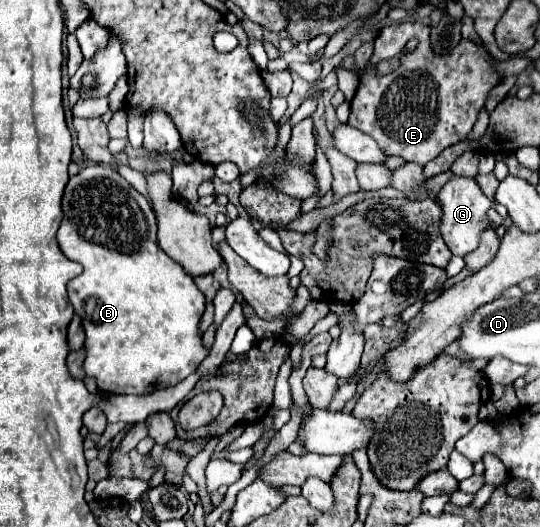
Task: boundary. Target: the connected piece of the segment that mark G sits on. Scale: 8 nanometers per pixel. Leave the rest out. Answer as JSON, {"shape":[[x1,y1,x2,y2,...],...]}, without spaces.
{"shape":[[452,176,444,188,440,190,440,202,442,202,442,226,440,234,450,248,454,256,466,256,468,252,474,252,480,242,480,232,488,228,490,220,486,218,486,212,494,206,490,198,486,198,476,182,476,178,470,176]]}

